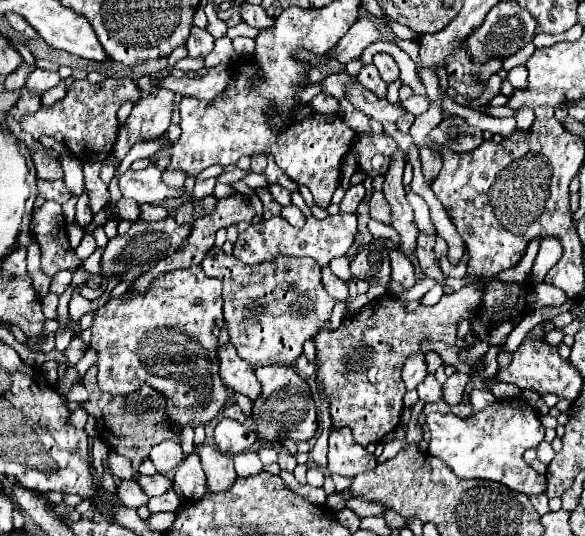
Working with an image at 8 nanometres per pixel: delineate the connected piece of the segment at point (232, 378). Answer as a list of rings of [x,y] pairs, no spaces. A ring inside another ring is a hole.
[[[231,342],[223,344],[217,350],[217,358],[219,358],[219,376],[223,384],[233,388],[235,392],[249,396],[251,400],[257,398],[257,390],[261,388],[257,386],[257,378],[253,378],[253,366],[249,366],[237,356]]]

